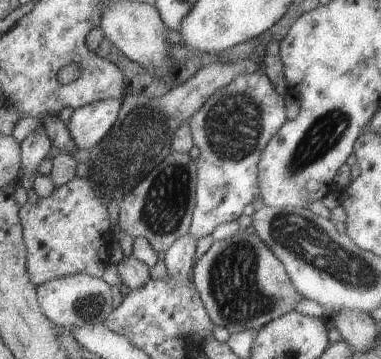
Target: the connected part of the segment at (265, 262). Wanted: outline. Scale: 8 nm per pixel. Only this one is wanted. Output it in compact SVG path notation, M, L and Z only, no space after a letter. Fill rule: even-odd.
M244 230L237 231L229 238L213 241L208 250L204 252L204 255L196 258L191 280L197 294L199 295L203 308L206 310L206 313L212 322L212 325L226 328L230 335L241 332L242 330L260 329L262 326L270 323L273 319L279 318L281 315L284 315L289 311L293 311L294 305L300 301L300 299L302 299L302 297L300 297L298 292L294 289L294 286L290 283L290 280L284 271L284 266L280 263L280 260L278 260L278 258L272 254L272 252L268 249L268 246L266 246L266 244L264 244L264 242L262 242L262 240L258 238L255 233L246 234Z

